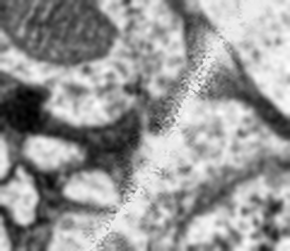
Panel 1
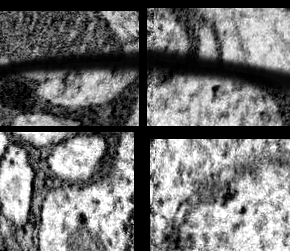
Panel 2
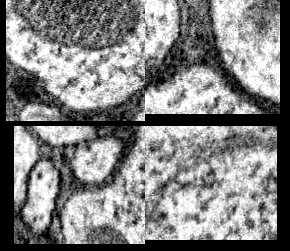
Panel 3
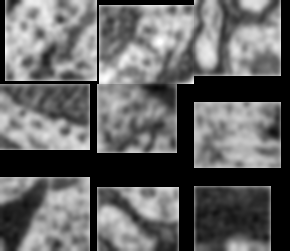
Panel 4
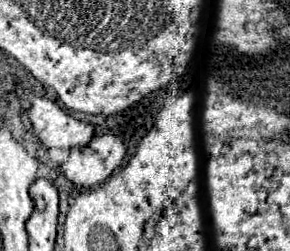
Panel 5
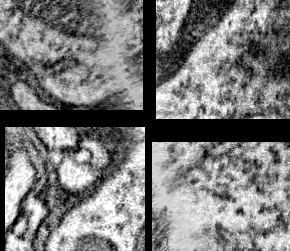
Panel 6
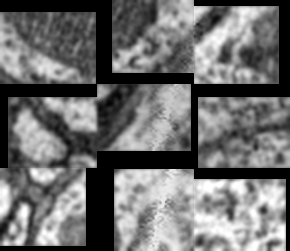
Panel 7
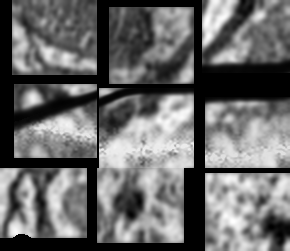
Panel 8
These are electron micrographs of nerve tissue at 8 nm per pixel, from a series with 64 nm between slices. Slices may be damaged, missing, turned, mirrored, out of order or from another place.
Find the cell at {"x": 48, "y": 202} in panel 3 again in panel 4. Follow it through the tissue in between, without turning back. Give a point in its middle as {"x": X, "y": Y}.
{"x": 206, "y": 49}

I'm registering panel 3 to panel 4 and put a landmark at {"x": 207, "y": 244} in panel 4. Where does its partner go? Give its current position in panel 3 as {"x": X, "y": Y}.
{"x": 215, "y": 41}

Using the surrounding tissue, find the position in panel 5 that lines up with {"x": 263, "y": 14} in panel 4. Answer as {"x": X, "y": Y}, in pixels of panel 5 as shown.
{"x": 103, "y": 188}

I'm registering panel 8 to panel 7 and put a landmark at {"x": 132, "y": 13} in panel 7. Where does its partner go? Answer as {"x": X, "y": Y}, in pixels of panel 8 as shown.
{"x": 128, "y": 38}

